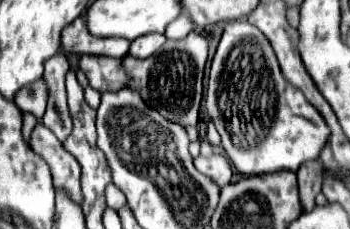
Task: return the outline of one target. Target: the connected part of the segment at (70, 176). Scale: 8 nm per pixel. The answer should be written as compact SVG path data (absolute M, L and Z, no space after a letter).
M37 123L31 133L29 145L49 165L55 189L65 191L71 201L83 205L83 193L79 185L79 163L75 161L75 157L71 157L71 153L63 149L61 141L43 123Z

